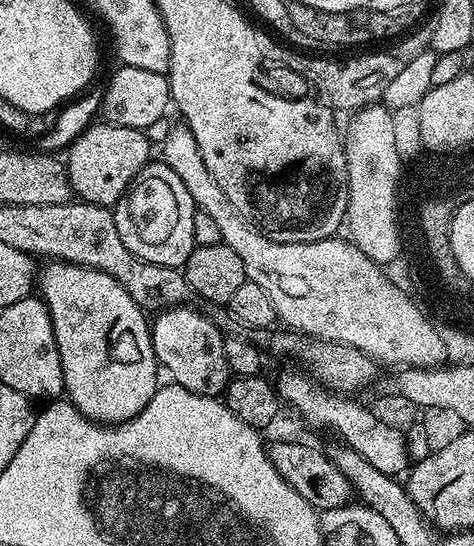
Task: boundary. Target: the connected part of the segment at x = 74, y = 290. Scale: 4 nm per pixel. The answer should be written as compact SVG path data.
M62 262L48 263L48 268L41 272L37 284L38 295L47 303L47 309L53 322L53 334L57 338L57 350L61 354L61 370L66 399L85 418L96 424L123 424L131 420L153 398L155 389L160 387L161 368L155 358L151 341L151 324L146 320L144 309L117 282L96 268L86 268L80 264Z

